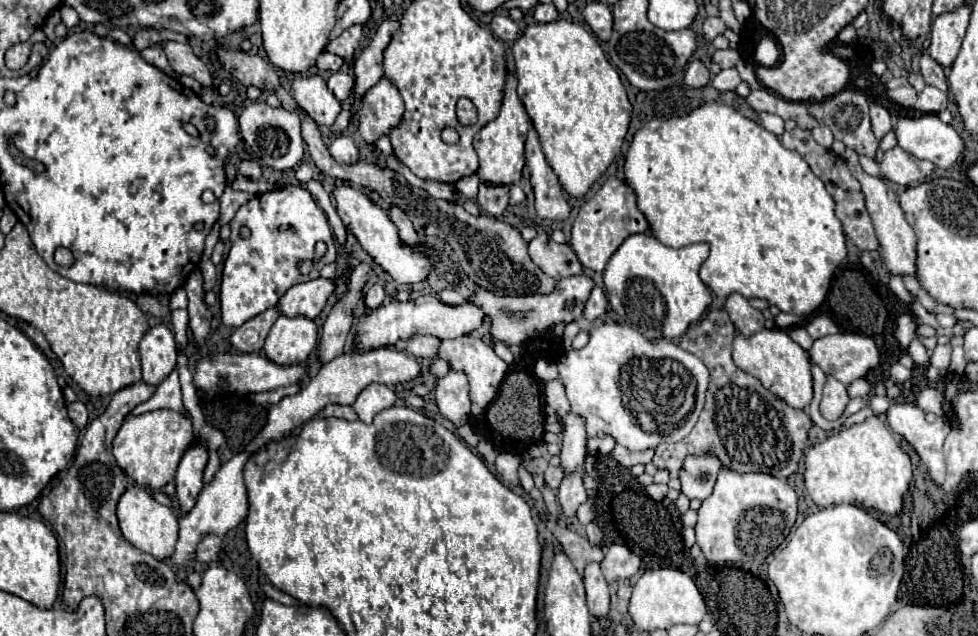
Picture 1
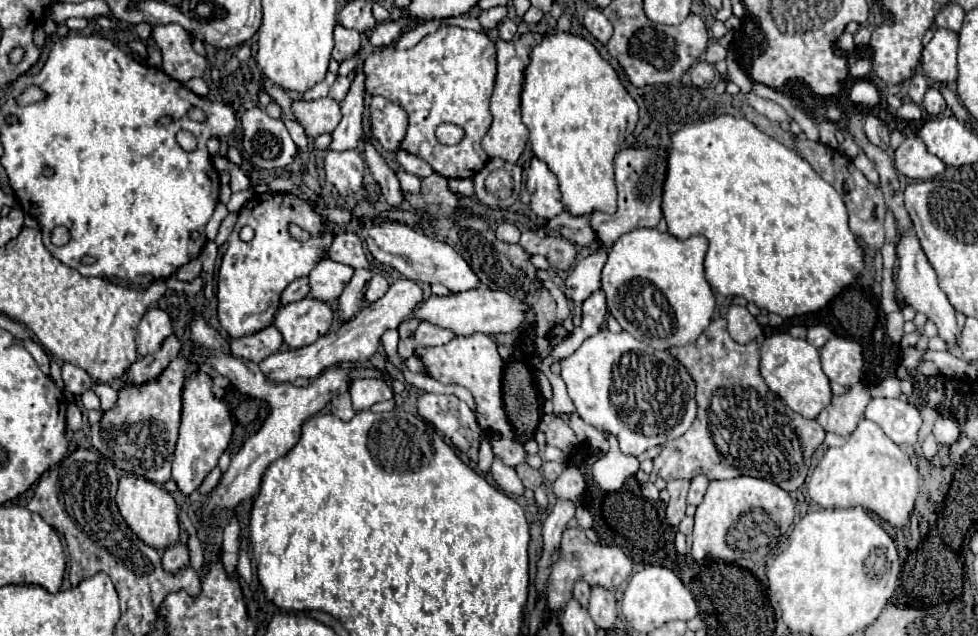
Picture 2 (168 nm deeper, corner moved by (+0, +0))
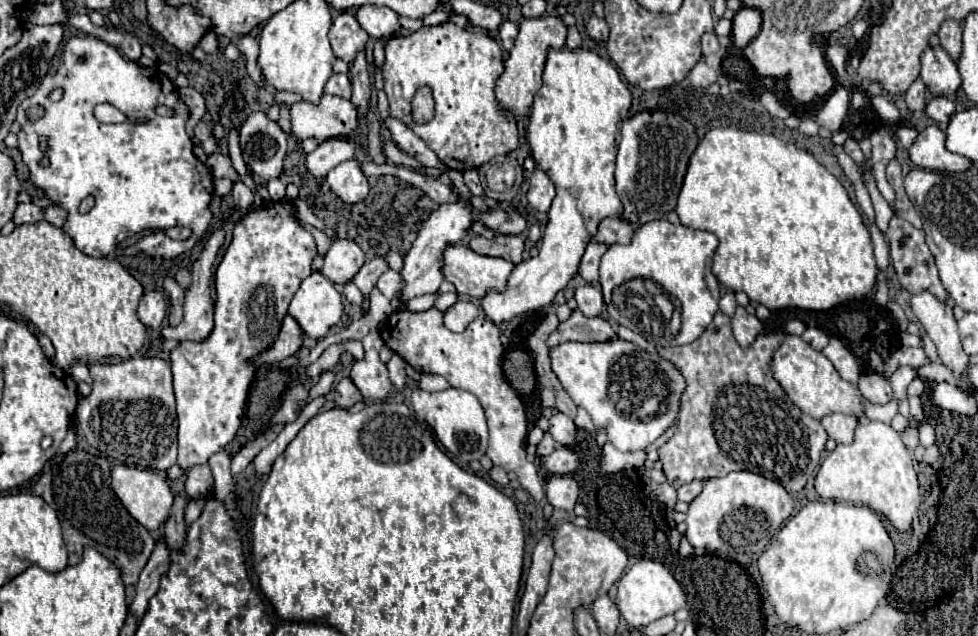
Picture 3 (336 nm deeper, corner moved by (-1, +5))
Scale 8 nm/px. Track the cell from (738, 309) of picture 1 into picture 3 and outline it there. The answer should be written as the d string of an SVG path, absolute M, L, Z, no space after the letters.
M738 306L736 314L732 316L732 330L736 342L742 348L748 348L756 340L758 332L762 330L762 322L754 314L748 314L742 306Z

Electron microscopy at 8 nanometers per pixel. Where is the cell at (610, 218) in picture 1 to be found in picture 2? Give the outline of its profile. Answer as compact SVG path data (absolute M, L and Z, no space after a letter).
M655 147L625 149L625 151L615 155L615 181L617 181L617 189L619 189L617 211L613 215L599 213L599 211L589 215L589 223L591 223L591 229L595 233L595 243L599 245L599 249L611 247L623 233L629 233L633 229L657 227L657 223L661 221L661 185L665 181L665 157L667 157L667 151L663 147L659 147L659 151Z

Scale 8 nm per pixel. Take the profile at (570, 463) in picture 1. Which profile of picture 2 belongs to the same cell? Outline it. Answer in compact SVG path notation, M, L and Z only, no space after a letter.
M565 467L561 477L557 477L557 481L553 483L555 497L569 499L573 503L581 501L583 491L585 491L585 479L577 467Z

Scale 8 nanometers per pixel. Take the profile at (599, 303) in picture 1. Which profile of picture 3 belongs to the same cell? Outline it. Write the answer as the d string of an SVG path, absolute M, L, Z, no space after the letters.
M584 284L584 286L576 288L576 302L578 302L578 308L582 310L584 316L600 316L602 306L604 306L600 286Z

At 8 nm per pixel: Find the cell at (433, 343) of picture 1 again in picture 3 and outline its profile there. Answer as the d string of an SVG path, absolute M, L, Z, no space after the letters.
M458 300L444 312L444 324L452 332L462 332L474 318L480 316L480 306L468 300Z

